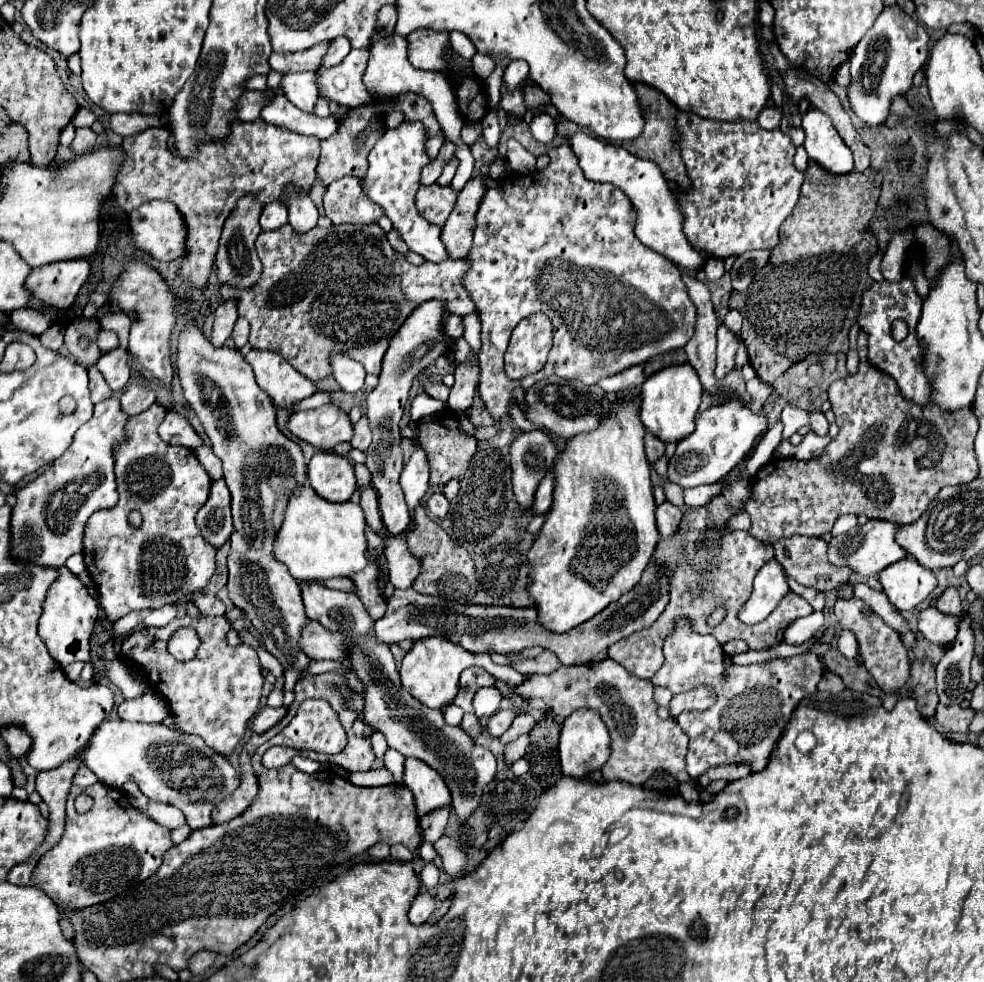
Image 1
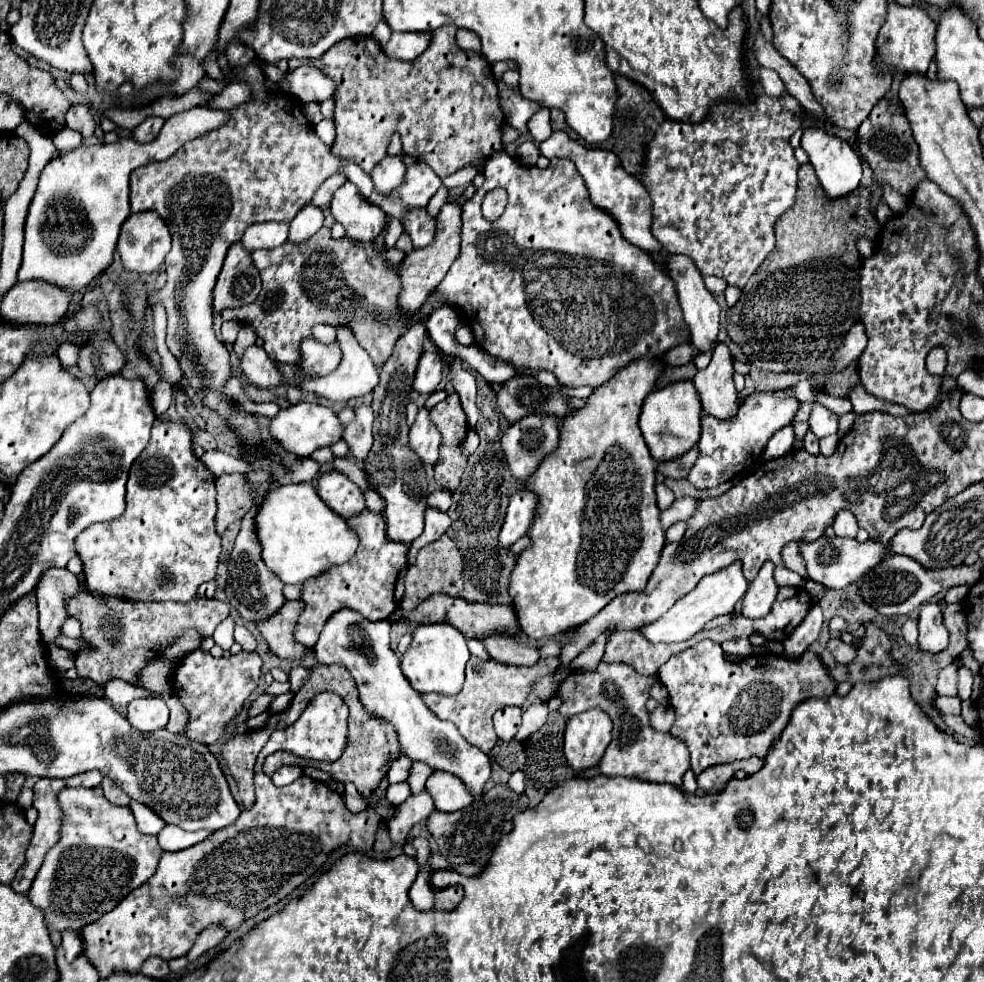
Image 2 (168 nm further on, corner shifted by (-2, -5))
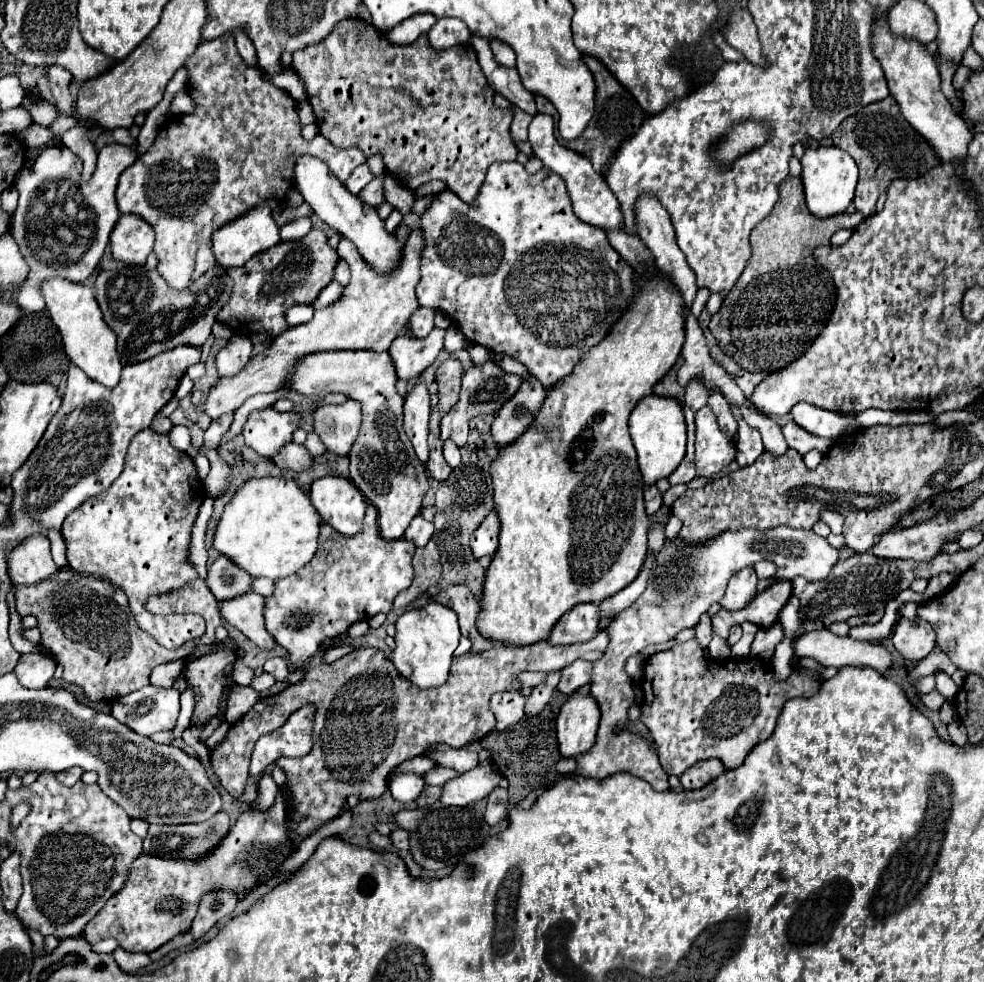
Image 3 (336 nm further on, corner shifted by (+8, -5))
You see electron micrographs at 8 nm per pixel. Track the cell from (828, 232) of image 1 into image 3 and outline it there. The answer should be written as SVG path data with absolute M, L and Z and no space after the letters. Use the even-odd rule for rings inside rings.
M789 175L781 183L779 201L775 203L775 209L751 233L753 255L741 279L729 291L721 309L715 315L711 315L709 323L709 329L715 335L721 349L729 353L741 369L747 367L749 371L763 373L779 371L781 367L785 367L785 363L793 363L795 359L799 359L799 355L803 355L803 351L807 351L807 347L815 341L815 335L819 335L819 331L827 325L827 319L831 317L831 307L835 307L835 283L831 283L831 275L827 275L827 269L815 263L813 251L819 245L827 245L835 231L853 231L863 219L865 217L859 213L839 213L835 217L819 219L807 211L801 177Z

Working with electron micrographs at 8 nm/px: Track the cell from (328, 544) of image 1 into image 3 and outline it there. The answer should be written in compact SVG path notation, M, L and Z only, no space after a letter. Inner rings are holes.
M251 479L241 485L231 503L227 503L213 545L253 577L279 581L299 571L315 555L321 523L309 495L293 479Z

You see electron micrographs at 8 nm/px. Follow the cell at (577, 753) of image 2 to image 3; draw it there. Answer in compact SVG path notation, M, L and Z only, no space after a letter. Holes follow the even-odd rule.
M573 695L557 715L557 741L561 757L577 757L595 745L599 705L591 695Z

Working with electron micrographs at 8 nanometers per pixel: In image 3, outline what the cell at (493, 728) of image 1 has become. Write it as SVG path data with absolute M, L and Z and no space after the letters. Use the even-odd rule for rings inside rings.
M503 691L491 697L491 711L495 715L495 729L505 731L523 719L525 697L519 691Z

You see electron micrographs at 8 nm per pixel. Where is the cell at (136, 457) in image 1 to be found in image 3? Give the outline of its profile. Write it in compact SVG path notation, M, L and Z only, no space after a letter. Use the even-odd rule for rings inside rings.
M143 429L133 437L125 469L115 483L103 495L75 509L61 527L69 567L75 573L99 577L123 589L139 627L167 649L177 649L185 641L201 637L206 630L205 620L200 615L162 616L145 607L151 595L179 591L183 583L197 579L197 569L189 561L189 543L203 499L205 491L193 459L173 449L167 433L159 435L151 429Z

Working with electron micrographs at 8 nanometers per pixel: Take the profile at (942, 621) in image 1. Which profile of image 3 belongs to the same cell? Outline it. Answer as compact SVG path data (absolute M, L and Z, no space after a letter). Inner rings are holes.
M899 619L899 623L893 629L893 645L907 661L921 661L935 649L935 631L933 627L923 619Z

